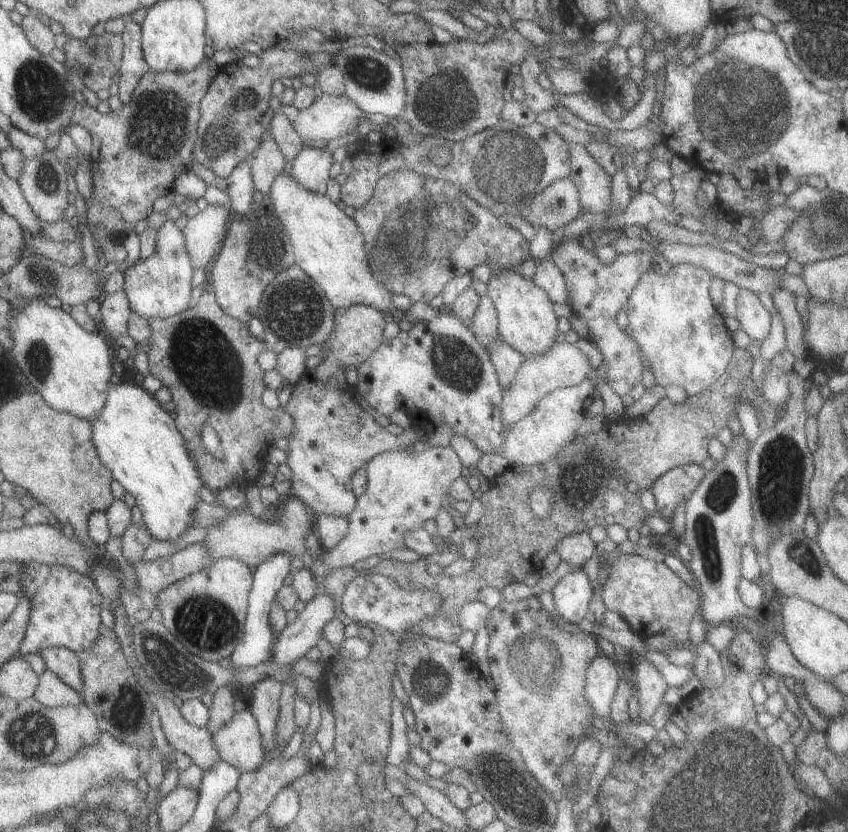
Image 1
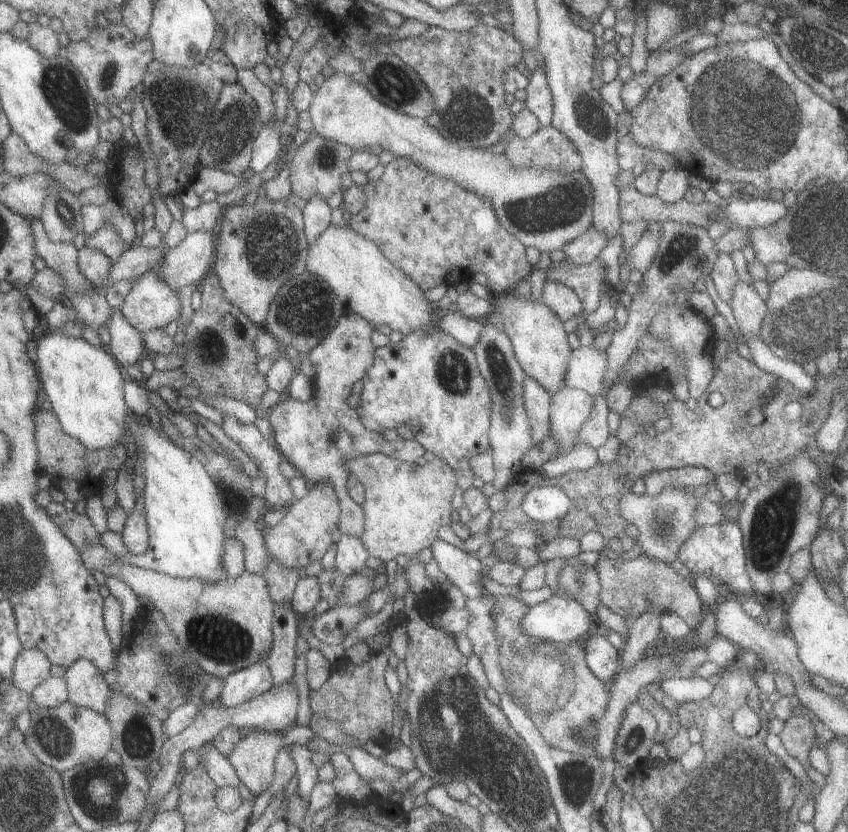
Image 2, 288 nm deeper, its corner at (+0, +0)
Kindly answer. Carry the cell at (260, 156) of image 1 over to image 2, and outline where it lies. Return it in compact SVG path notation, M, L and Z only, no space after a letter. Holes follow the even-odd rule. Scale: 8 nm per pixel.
M237 70L237 84L241 84L245 92L255 100L263 126L271 124L275 120L275 104L273 104L273 94L267 88L267 84L261 84L253 76L251 70Z

